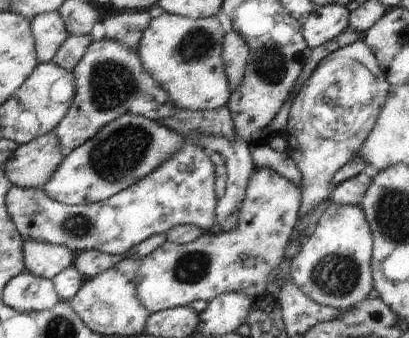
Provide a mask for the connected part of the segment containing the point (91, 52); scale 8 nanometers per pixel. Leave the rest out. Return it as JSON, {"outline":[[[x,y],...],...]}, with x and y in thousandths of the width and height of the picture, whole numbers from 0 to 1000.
{"outline":[[[259,112],[227,118],[176,213],[186,234],[176,311],[137,382],[130,382],[156,456],[210,423],[249,376],[303,337],[391,358],[445,328],[416,305],[411,275],[372,234],[372,222],[357,216],[335,151],[313,151],[289,121]]]}

